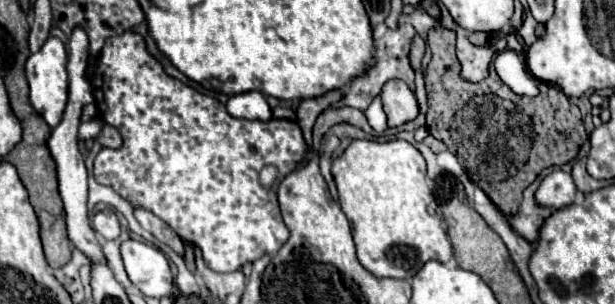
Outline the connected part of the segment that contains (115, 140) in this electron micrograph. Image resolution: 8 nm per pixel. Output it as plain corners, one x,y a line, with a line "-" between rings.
107,123
103,125
103,131
101,135
97,137
97,141
103,145
103,147
111,147
111,149
119,149
121,147
121,135
115,127
109,127

